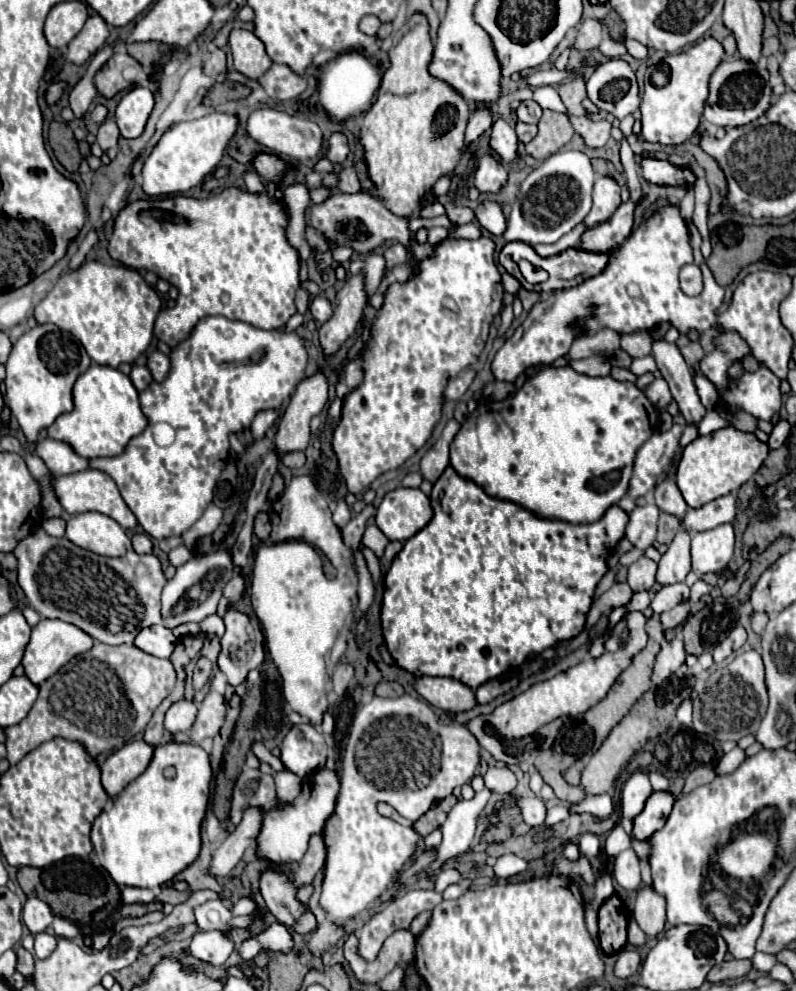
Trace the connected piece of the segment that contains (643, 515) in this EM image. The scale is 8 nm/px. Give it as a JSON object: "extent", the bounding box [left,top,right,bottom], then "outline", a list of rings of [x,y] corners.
{"extent":[625,503,659,549],"outline":[[[647,503],[643,507],[637,505],[629,515],[625,537],[639,549],[651,547],[657,535],[657,517],[659,517],[659,509],[655,503]]]}

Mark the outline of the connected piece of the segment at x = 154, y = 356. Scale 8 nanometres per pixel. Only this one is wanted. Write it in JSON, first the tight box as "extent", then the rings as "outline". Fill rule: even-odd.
{"extent":[147,351,171,383],"outline":[[[155,351],[155,353],[151,353],[151,355],[149,355],[147,367],[151,369],[153,379],[155,379],[157,383],[161,383],[161,381],[169,375],[169,371],[171,371],[171,361],[169,361],[169,357],[167,357],[167,355],[163,355],[161,351]]]}

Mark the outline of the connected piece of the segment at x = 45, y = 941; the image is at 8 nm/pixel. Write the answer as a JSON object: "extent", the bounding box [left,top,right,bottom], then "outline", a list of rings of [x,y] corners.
{"extent":[35,933,57,959],"outline":[[[37,933],[35,935],[35,955],[41,959],[47,959],[57,947],[57,937],[49,933]]]}

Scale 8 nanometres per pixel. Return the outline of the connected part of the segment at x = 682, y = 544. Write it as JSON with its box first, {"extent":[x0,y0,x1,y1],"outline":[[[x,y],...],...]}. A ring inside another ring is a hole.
{"extent":[657,529,691,585],"outline":[[[681,529],[671,541],[667,553],[659,561],[657,583],[661,585],[683,583],[689,571],[691,571],[691,535],[685,529]]]}

